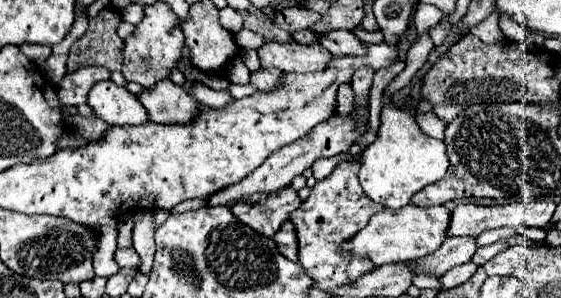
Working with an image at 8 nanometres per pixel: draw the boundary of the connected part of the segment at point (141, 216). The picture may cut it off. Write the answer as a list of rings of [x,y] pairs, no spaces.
[[[139,210],[135,212],[135,228],[133,228],[133,248],[141,256],[141,272],[151,274],[153,268],[153,254],[155,254],[155,244],[153,244],[153,216],[149,210]]]

